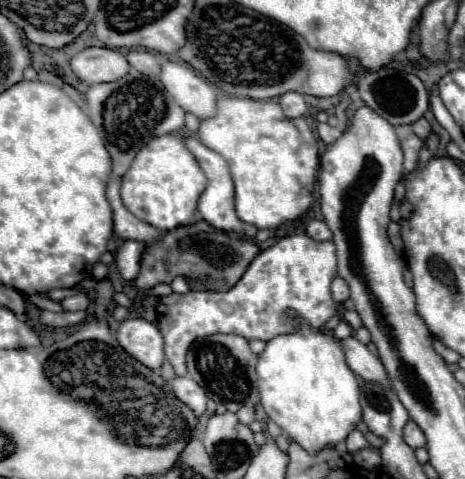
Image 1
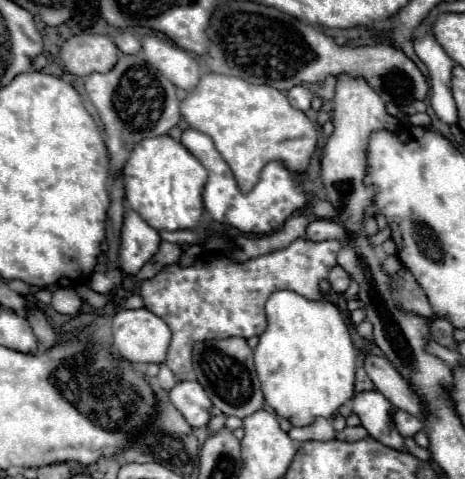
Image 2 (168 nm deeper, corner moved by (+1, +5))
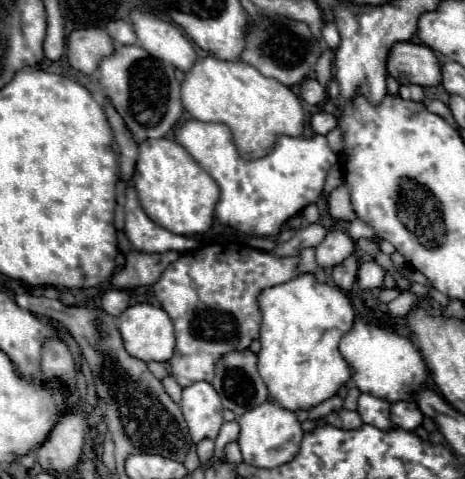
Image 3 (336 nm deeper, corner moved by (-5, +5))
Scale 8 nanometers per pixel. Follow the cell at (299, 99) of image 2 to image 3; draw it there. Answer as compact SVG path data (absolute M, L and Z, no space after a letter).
M307 77L307 79L301 83L299 91L301 91L301 97L303 97L307 103L311 103L311 105L317 105L317 103L325 101L325 97L327 97L325 87L323 87L315 77Z

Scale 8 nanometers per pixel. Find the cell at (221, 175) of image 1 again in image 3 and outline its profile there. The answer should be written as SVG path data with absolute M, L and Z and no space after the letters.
M189 119L175 129L175 139L219 185L221 199L215 209L217 221L241 233L259 237L277 235L285 221L297 215L303 207L315 203L323 191L329 169L339 163L339 157L329 149L323 135L279 135L273 151L253 161L245 161L239 155L233 133L223 123L203 123Z

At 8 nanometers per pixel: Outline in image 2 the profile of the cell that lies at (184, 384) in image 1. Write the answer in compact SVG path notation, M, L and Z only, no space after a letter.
M179 381L169 391L169 401L183 413L191 427L203 427L209 421L211 401L197 381Z

